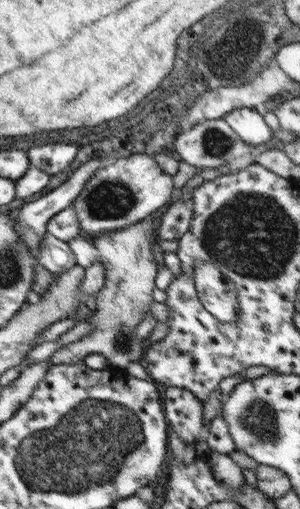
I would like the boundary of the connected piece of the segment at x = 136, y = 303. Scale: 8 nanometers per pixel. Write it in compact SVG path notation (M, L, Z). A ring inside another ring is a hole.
M161 212L150 214L142 221L95 239L94 244L100 252L100 263L105 266L106 276L105 287L94 295L98 309L88 321L93 326L93 333L54 351L48 359L48 366L75 364L93 353L102 354L110 367L126 368L133 361L141 361L147 344L144 340L136 339L133 334L148 314L149 306L154 303L152 293L159 267L153 254L156 238L152 237L157 235L160 217Z

